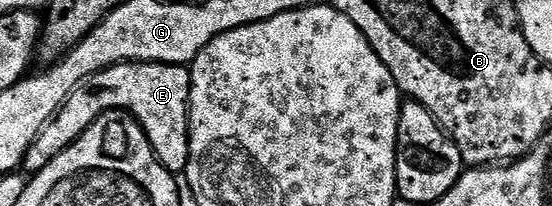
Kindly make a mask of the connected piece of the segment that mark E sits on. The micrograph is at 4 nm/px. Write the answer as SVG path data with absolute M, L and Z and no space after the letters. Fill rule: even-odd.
M119 63L113 67L107 67L105 71L94 73L80 83L78 89L74 89L74 93L70 93L70 97L62 105L62 109L58 109L56 116L40 130L38 137L24 155L23 170L35 173L46 169L46 165L50 165L50 161L54 161L54 157L58 157L68 146L76 143L78 137L82 137L82 133L99 115L105 115L108 111L127 111L142 125L142 129L162 166L173 173L187 172L188 158L190 157L188 102L190 101L191 88L191 70L187 66L175 63Z

